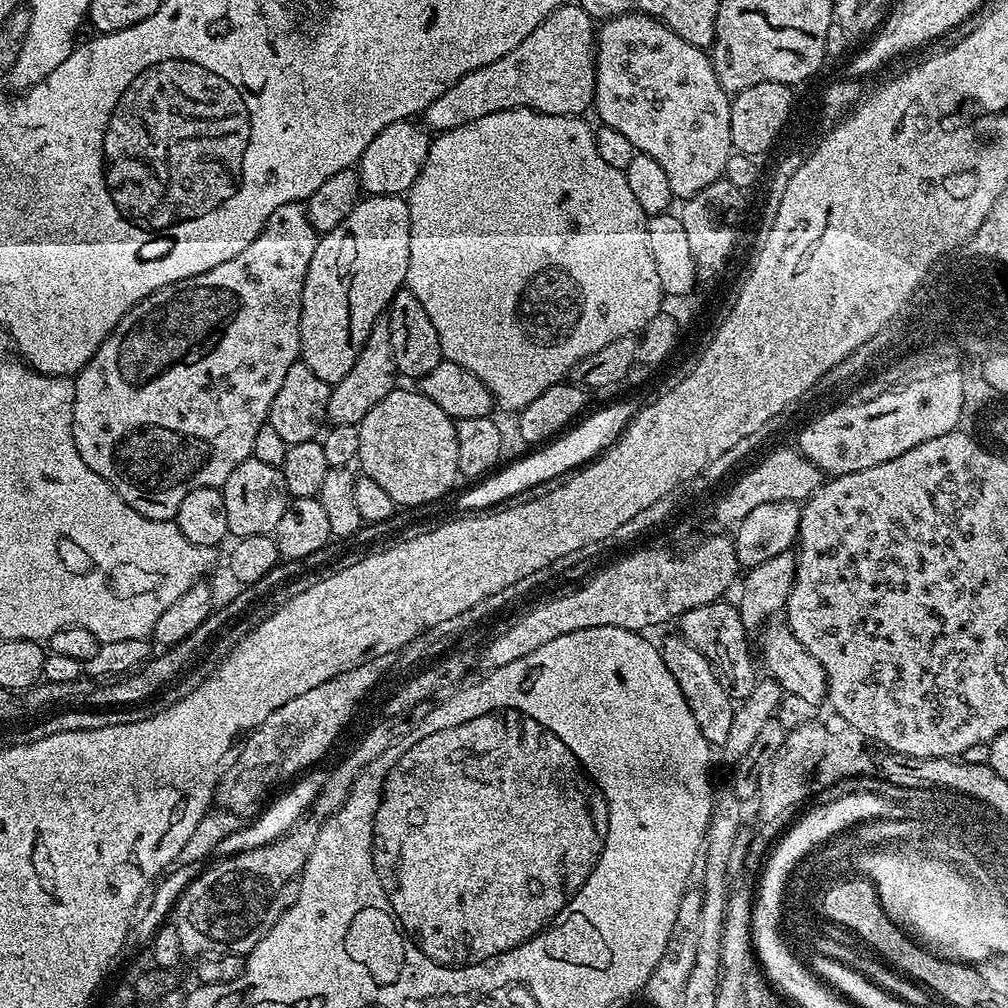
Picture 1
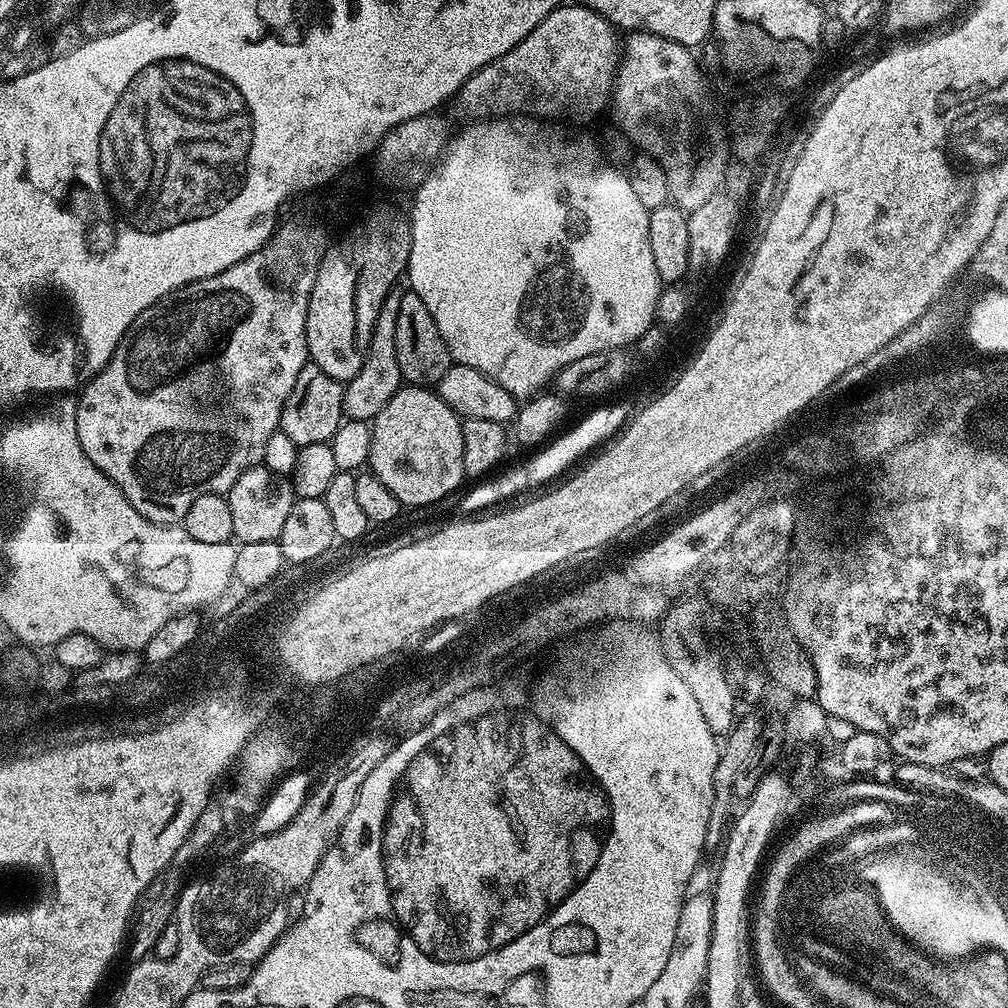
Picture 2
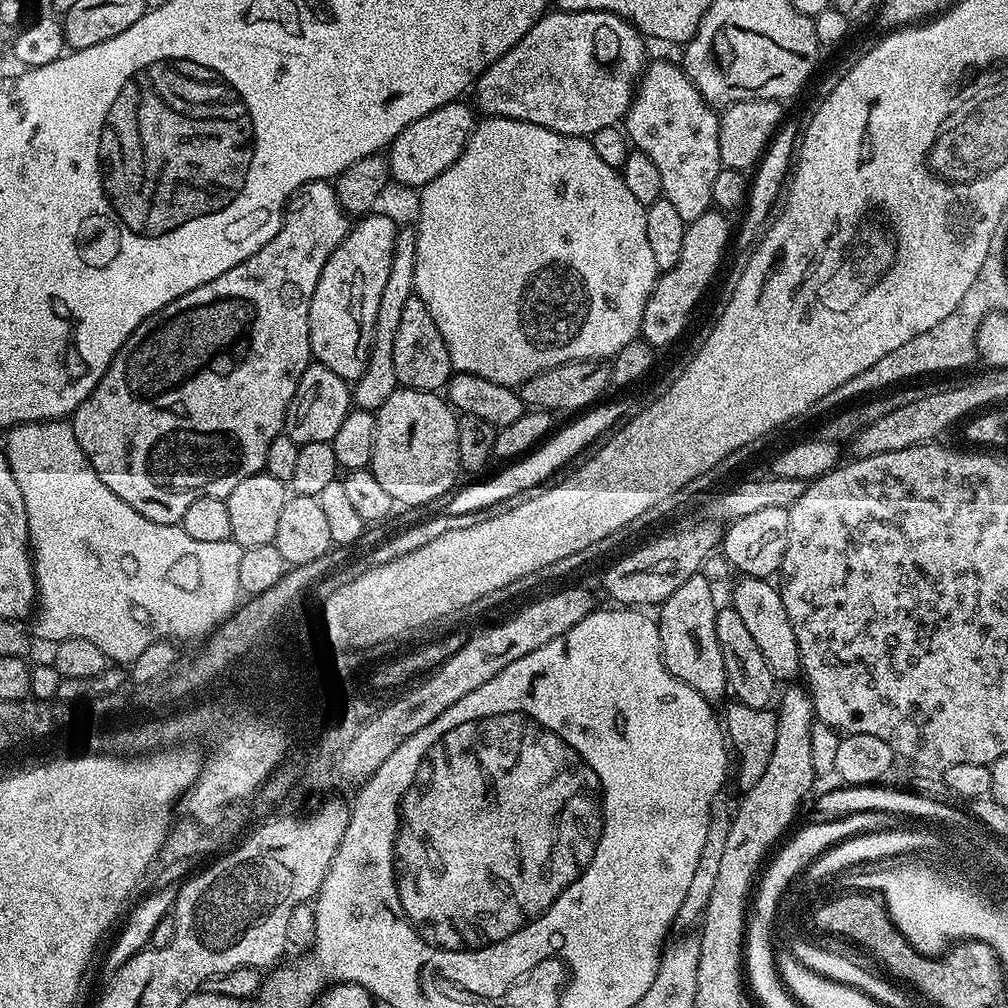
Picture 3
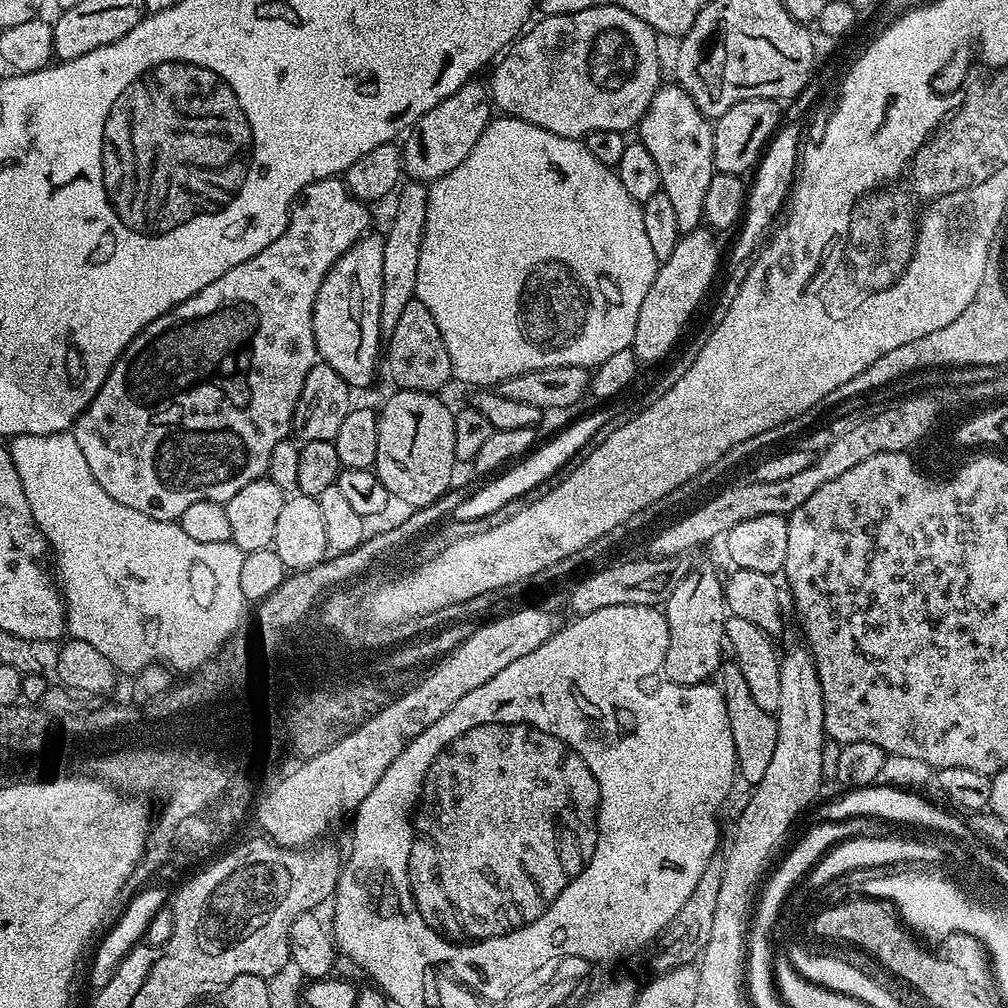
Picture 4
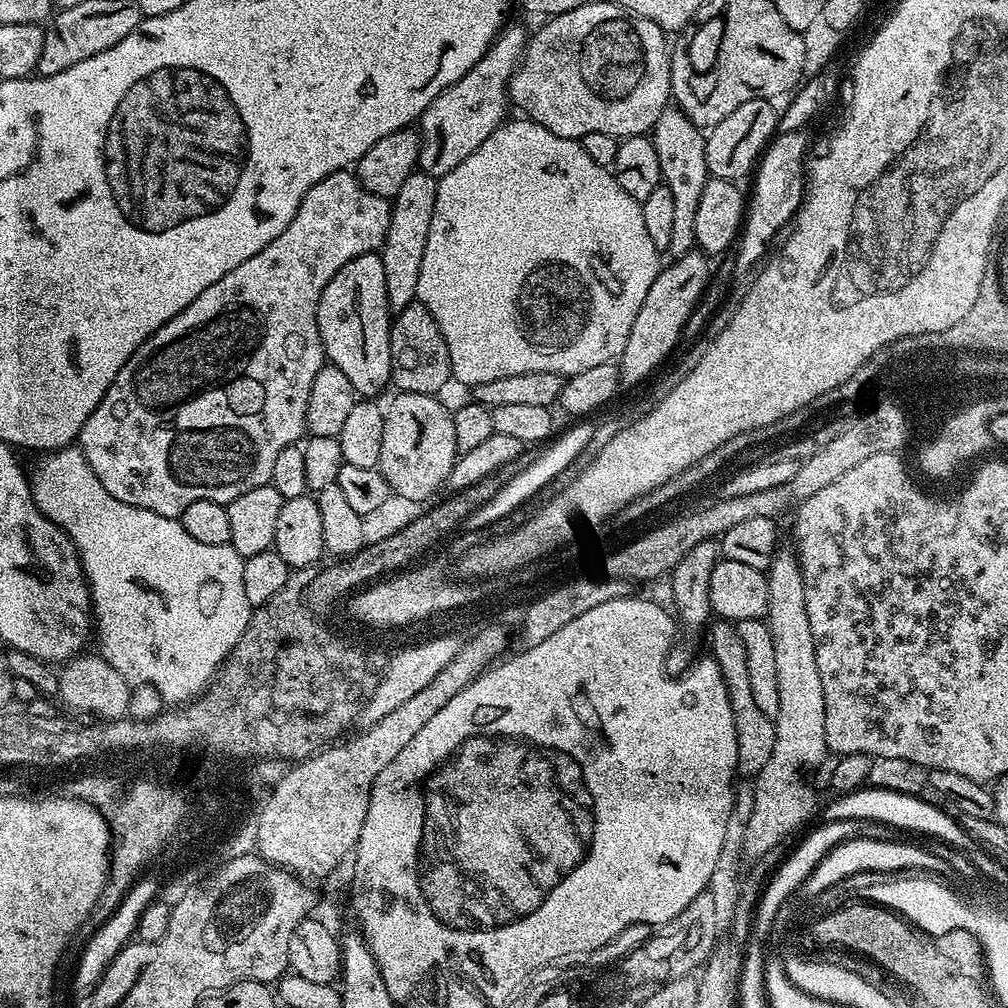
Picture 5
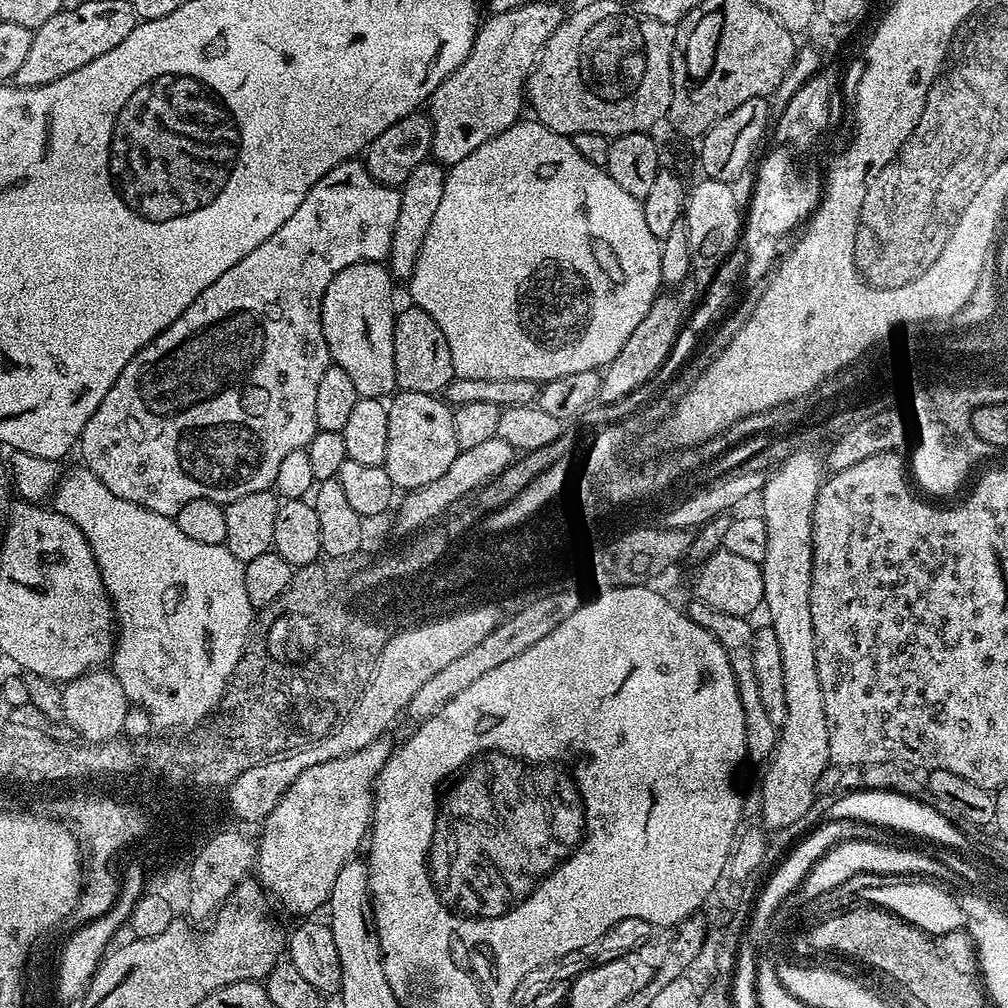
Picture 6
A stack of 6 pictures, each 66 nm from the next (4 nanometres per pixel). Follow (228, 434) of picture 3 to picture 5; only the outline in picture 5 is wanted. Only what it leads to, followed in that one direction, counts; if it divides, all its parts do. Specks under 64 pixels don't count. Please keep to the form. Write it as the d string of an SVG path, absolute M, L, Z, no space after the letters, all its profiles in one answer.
M351 171L335 172L322 178L322 182L310 186L294 218L290 218L290 226L286 226L286 230L282 230L282 234L278 234L278 238L274 238L270 246L258 250L254 258L246 258L242 266L234 266L234 270L218 278L214 286L206 286L206 290L202 290L202 294L198 294L198 298L194 298L194 302L186 306L186 310L174 314L170 322L147 336L142 346L138 346L138 350L134 350L134 354L130 354L128 361L118 370L102 402L98 402L94 414L86 418L78 437L80 453L86 458L86 462L90 462L90 470L98 474L98 482L102 482L102 486L106 486L106 490L114 494L118 502L126 502L142 510L154 510L154 514L162 514L171 520L180 517L182 510L186 510L190 502L209 500L226 506L234 498L238 498L238 494L254 486L269 483L274 474L274 461L278 458L278 453L286 450L286 446L296 444L305 435L304 419L310 386L314 386L314 377L326 363L322 338L318 334L318 302L322 290L326 282L330 282L330 278L334 278L334 274L342 270L342 266L346 266L346 262L367 252L376 252L383 245L391 213L391 203L383 196L370 194L370 190L362 187L360 180Z

